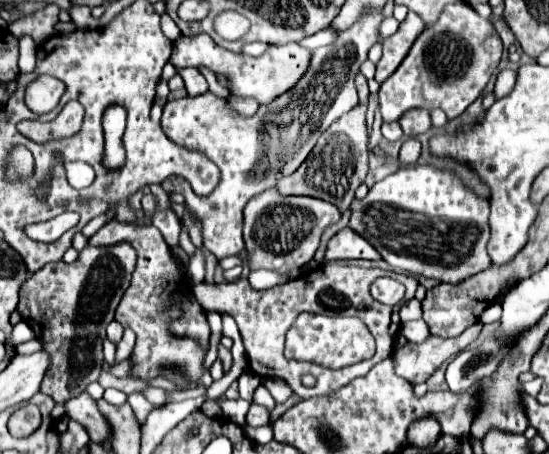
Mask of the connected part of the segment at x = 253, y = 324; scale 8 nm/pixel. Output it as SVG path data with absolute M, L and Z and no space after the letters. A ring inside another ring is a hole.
M331 262L303 272L299 278L269 288L269 290L255 290L249 286L247 278L239 278L235 282L223 282L220 284L208 284L201 282L192 288L193 294L205 312L215 310L215 312L229 312L241 332L243 344L245 344L245 352L249 358L249 364L255 366L257 362L273 368L273 376L283 378L285 382L289 382L291 390L305 398L313 398L313 396L329 396L333 392L337 392L341 386L347 386L351 380L365 376L377 362L385 360L391 350L393 350L393 342L395 342L395 330L399 328L397 320L395 320L395 328L393 328L393 318L397 312L397 306L385 306L375 302L369 296L369 284L379 278L379 276L393 276L397 280L401 280L407 286L405 292L405 300L413 298L419 282L415 278L409 278L405 274L397 274L397 272L389 272L389 270L379 270L379 268L357 268L357 266L331 266ZM301 312L317 312L317 314L327 314L327 312L335 312L341 316L359 316L371 330L371 334L377 340L377 352L371 360L341 368L341 370L329 370L323 366L317 366L313 362L299 362L299 360L287 360L283 356L283 346L285 346L285 334L291 328L291 324L297 320L297 316ZM303 374L311 374L315 376L315 386L307 388L301 384L301 376Z

